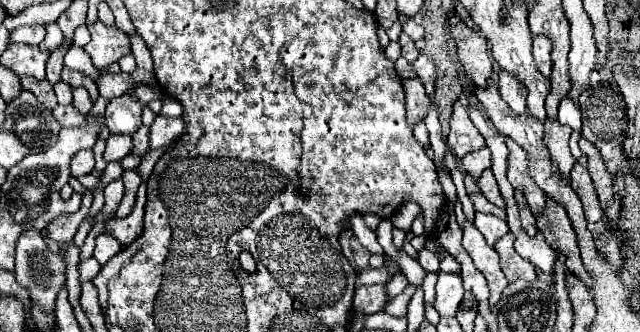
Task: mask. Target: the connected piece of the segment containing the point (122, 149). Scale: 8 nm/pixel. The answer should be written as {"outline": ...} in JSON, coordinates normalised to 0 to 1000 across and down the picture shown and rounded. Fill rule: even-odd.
{"outline":[[[175,404],[166,428],[166,458],[163,458],[163,476],[166,488],[175,488],[175,482],[191,482],[194,470],[200,470],[206,458],[209,434],[206,434],[206,416],[203,410],[184,410],[184,404]]]}

